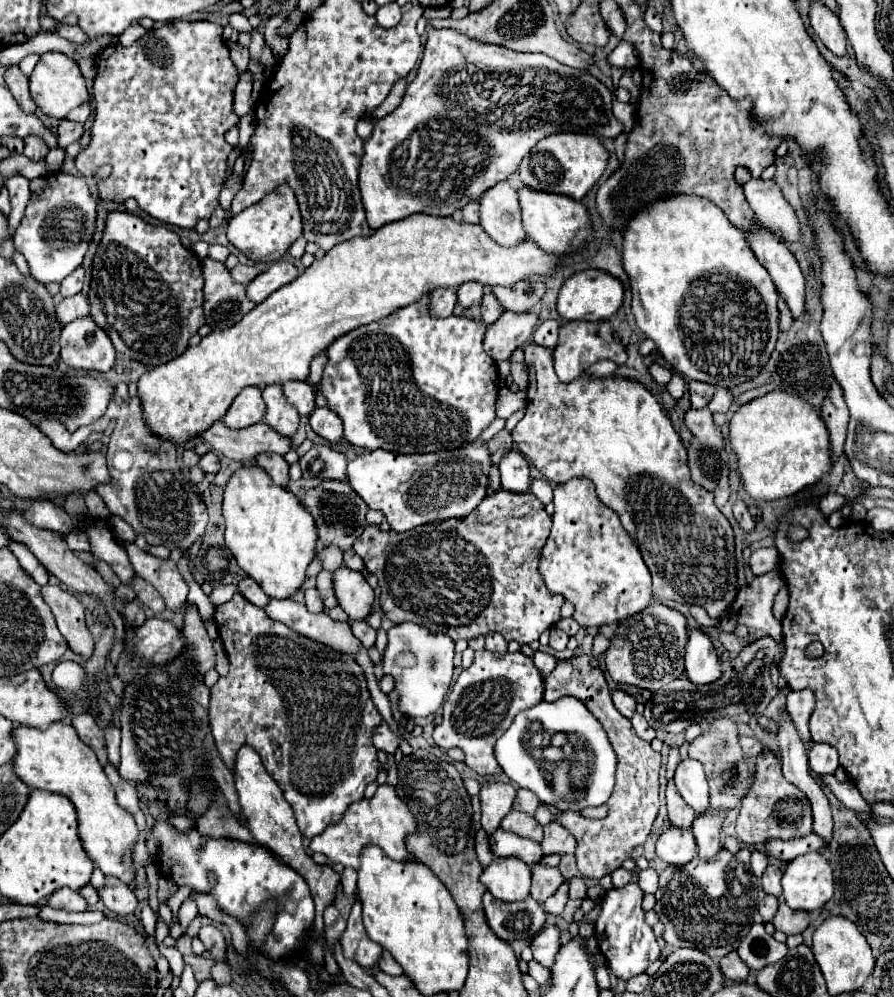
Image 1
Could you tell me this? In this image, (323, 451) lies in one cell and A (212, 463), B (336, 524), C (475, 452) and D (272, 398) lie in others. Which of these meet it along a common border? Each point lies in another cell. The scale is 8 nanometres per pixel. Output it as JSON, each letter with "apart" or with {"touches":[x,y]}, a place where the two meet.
{"A":"apart","B":{"touches":[334,479]},"C":{"touches":[346,471]},"D":"apart"}

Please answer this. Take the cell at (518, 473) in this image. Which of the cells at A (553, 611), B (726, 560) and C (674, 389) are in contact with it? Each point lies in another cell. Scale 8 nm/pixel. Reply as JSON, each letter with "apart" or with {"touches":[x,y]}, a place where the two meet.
{"A":{"touches":[514,490]},"B":{"touches":[522,455]},"C":"apart"}

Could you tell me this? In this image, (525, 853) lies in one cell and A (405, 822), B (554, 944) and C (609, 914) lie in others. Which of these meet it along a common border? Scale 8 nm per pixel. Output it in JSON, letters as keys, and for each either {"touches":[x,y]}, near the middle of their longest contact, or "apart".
{"A":"apart","B":"apart","C":"apart"}

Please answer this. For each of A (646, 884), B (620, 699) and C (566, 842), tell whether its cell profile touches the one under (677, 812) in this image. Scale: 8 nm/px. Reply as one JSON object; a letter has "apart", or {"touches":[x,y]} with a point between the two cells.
{"A":"apart","B":"apart","C":"apart"}

